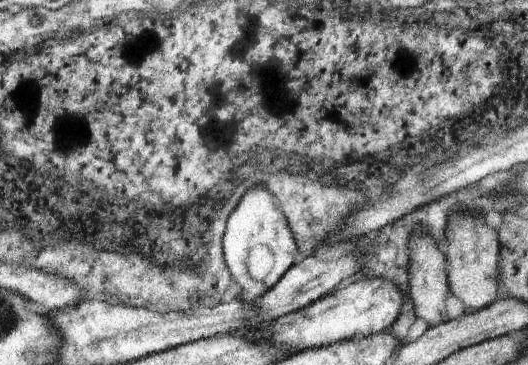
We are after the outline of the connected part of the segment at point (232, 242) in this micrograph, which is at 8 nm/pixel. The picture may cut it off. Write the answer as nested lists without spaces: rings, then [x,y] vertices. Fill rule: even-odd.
[[[263,187],[251,189],[251,193],[247,193],[247,197],[243,197],[243,201],[235,207],[233,217],[227,225],[227,239],[225,239],[226,262],[233,275],[235,285],[239,287],[237,300],[241,299],[241,301],[253,303],[263,293],[273,288],[282,279],[282,275],[287,271],[287,268],[293,264],[295,251],[295,243],[291,237],[289,227],[287,227],[287,221],[283,217],[282,210],[275,205],[275,197],[269,191],[265,191]],[[257,247],[265,247],[265,251],[271,255],[269,271],[259,281],[251,277],[249,267],[245,264],[249,261],[249,257],[253,255],[253,249],[257,249]]]

